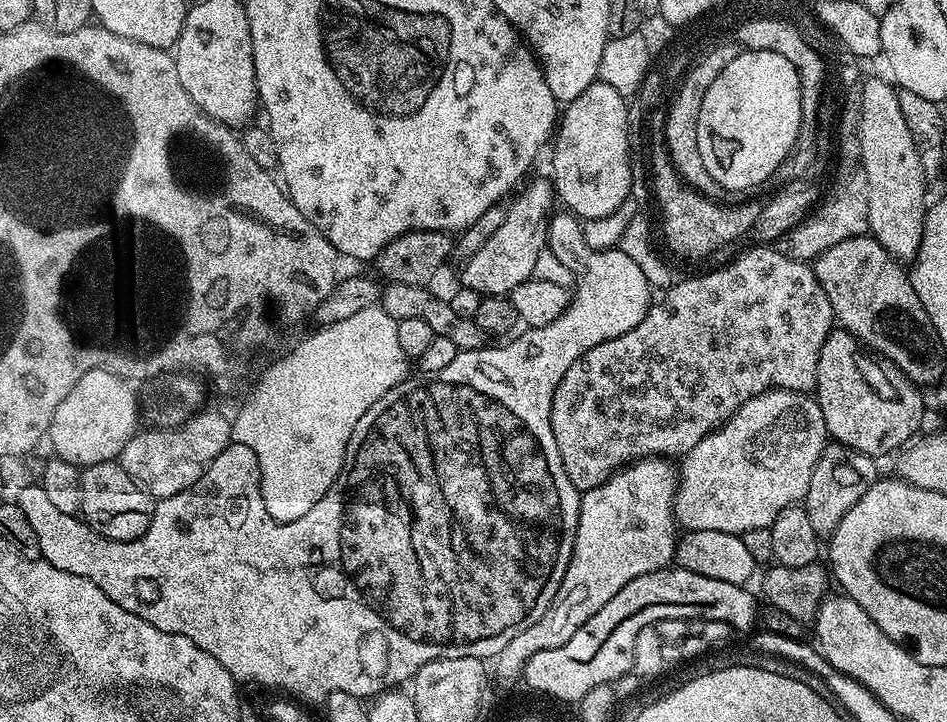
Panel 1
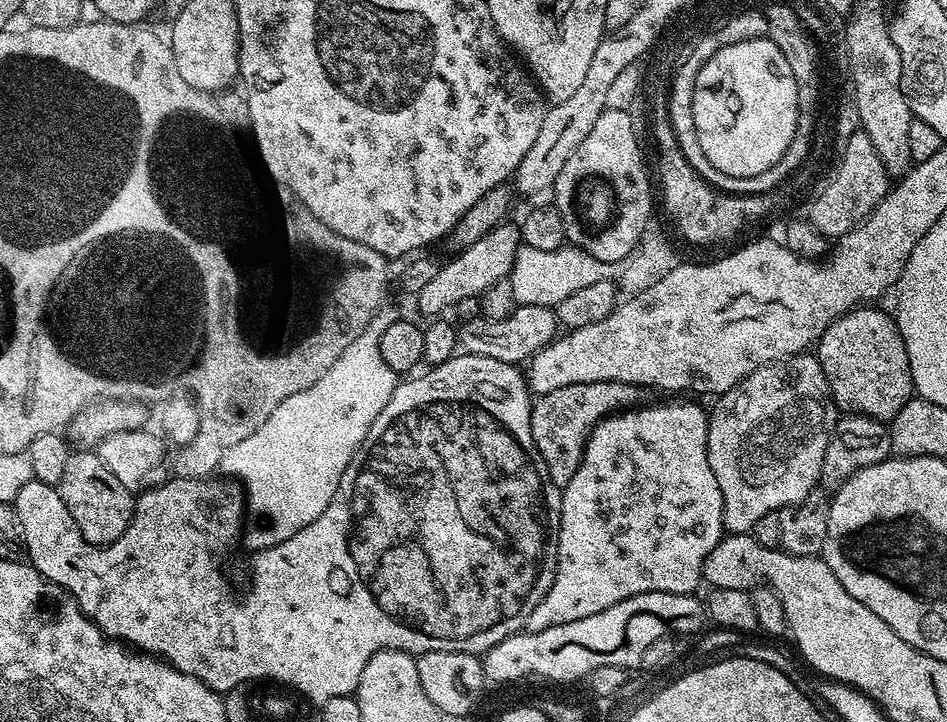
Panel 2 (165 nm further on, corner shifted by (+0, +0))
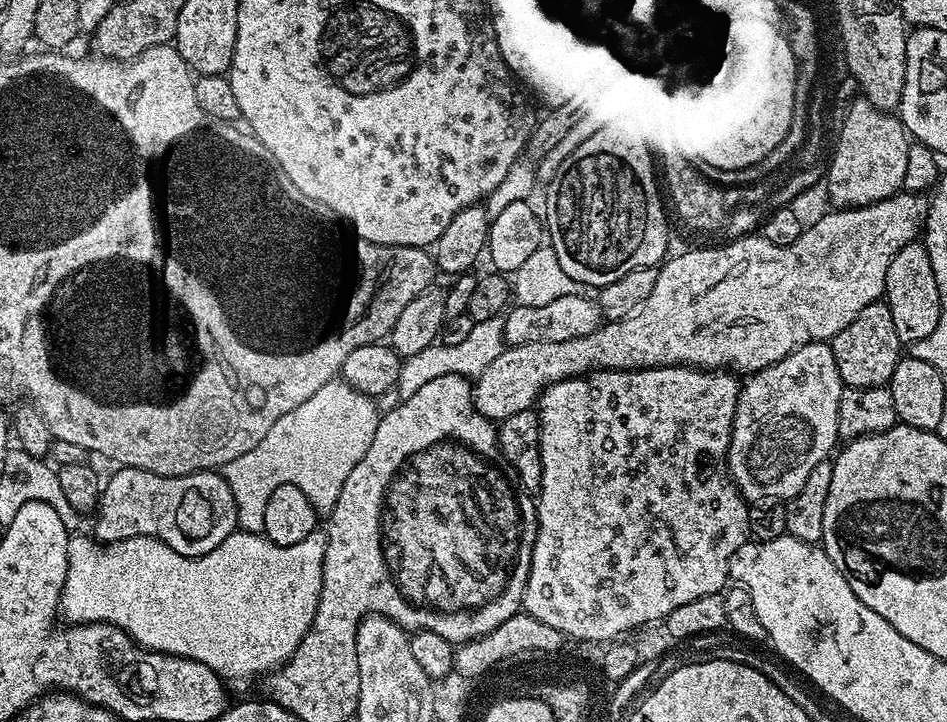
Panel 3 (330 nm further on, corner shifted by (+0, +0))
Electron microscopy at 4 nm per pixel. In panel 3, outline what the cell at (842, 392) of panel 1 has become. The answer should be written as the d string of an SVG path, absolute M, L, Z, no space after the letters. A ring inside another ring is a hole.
M884 302L866 306L866 310L862 310L862 314L846 326L846 330L833 336L830 343L834 362L838 362L838 374L849 388L885 387L902 357L902 345L894 328L894 319Z

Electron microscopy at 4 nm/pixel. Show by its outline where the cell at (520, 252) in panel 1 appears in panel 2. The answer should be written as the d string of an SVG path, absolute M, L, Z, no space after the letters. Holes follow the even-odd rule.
M500 223L484 237L479 238L478 242L474 242L459 254L448 258L452 260L446 261L445 264L441 263L437 267L434 276L416 294L418 308L424 315L432 316L428 318L437 317L444 313L442 311L446 308L455 309L456 304L462 302L462 298L483 297L484 293L495 284L509 279L515 264L515 256L522 247L521 229L516 224L510 223Z

